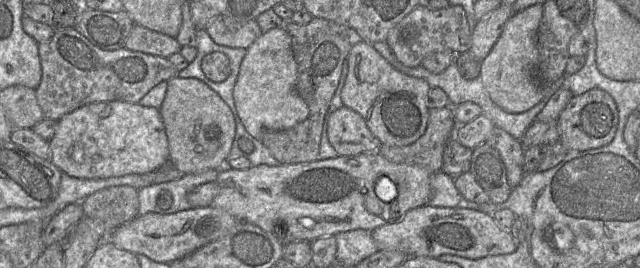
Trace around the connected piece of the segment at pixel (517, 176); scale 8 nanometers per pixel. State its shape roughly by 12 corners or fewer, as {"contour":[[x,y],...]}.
{"contour":[[495,127],[486,141],[500,154],[512,188],[524,177],[525,148]]}

